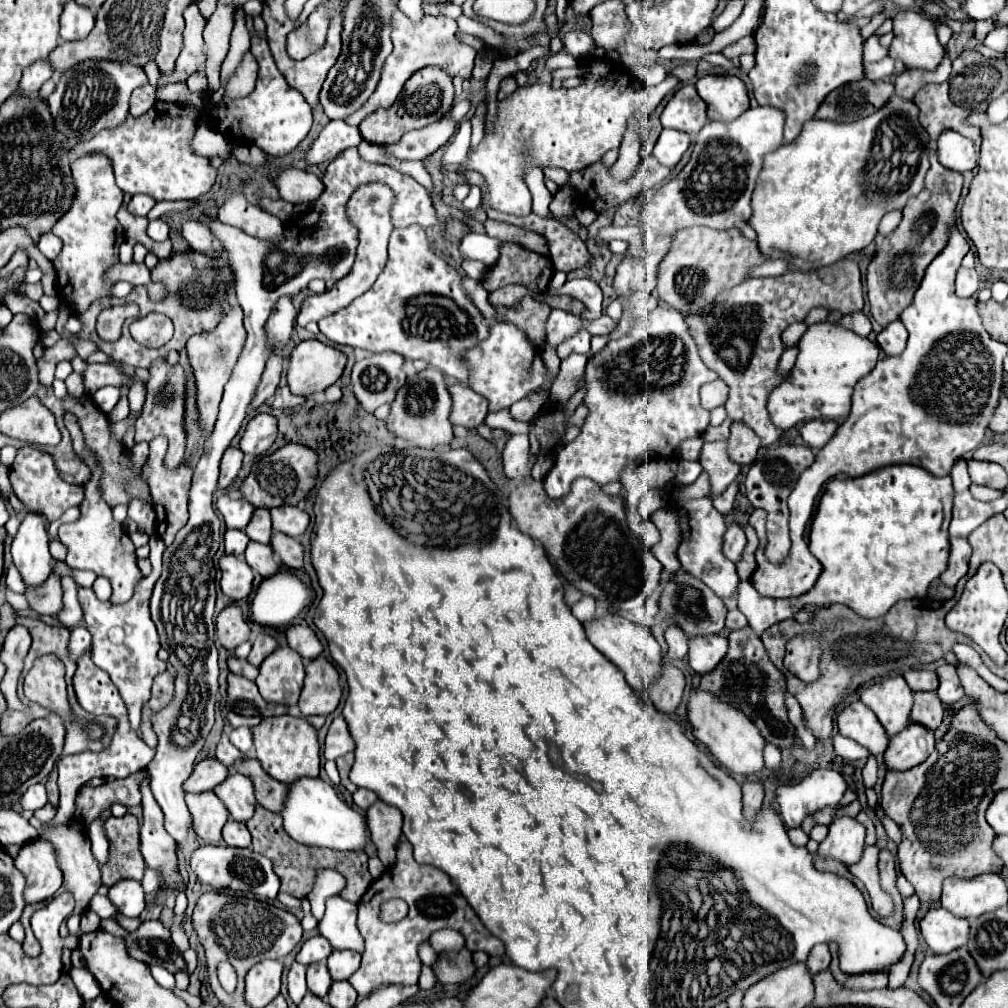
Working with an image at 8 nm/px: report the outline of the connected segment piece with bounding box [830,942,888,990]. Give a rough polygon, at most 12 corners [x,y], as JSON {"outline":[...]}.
{"outline":[[830,942],[834,978],[856,990],[886,988],[888,972],[868,972],[850,976],[840,970],[838,946]]}

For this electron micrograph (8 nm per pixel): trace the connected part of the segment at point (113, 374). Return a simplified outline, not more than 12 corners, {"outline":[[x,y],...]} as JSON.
{"outline":[[88,364],[82,376],[88,394],[106,384],[122,386],[110,364]]}

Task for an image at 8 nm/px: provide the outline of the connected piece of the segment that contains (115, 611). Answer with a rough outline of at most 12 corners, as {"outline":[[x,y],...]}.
{"outline":[[150,536],[152,574],[130,602],[100,602],[78,588],[106,670],[142,738],[142,706],[166,670],[148,600],[162,572],[164,542]]}

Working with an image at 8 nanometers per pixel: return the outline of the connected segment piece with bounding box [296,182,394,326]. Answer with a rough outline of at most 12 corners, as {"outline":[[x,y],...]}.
{"outline":[[360,186],[346,204],[360,244],[354,270],[302,302],[296,322],[318,322],[372,288],[394,230],[394,192]]}

